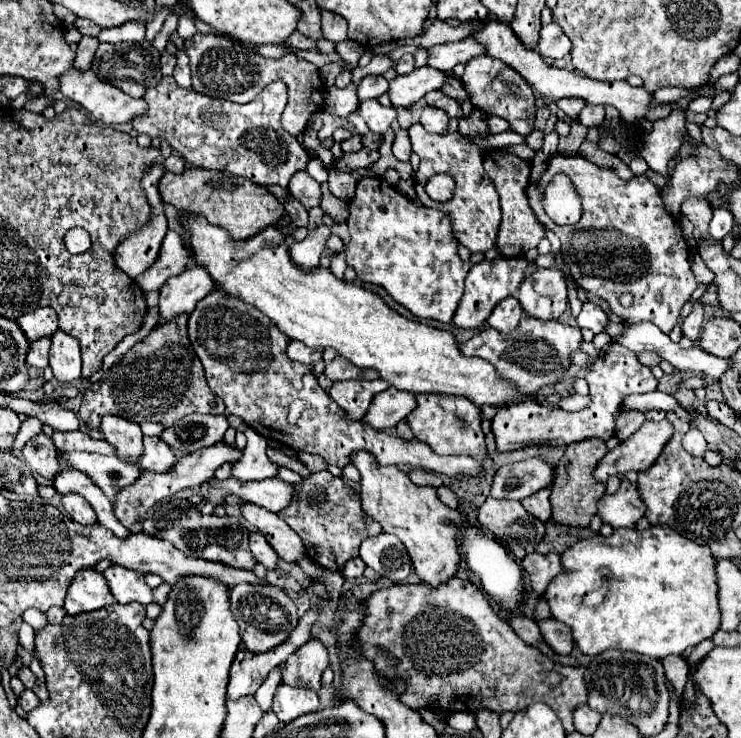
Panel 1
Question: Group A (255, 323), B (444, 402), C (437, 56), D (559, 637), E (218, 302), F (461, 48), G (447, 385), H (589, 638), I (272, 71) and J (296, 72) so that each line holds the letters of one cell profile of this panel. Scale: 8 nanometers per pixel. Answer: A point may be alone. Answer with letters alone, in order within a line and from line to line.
A E
B
C F
D
G
H
I J

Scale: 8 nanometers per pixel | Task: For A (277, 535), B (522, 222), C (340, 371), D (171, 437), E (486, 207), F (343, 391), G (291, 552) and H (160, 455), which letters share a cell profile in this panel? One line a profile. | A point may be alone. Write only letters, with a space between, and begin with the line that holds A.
A G
B
C
D
E
F
H

